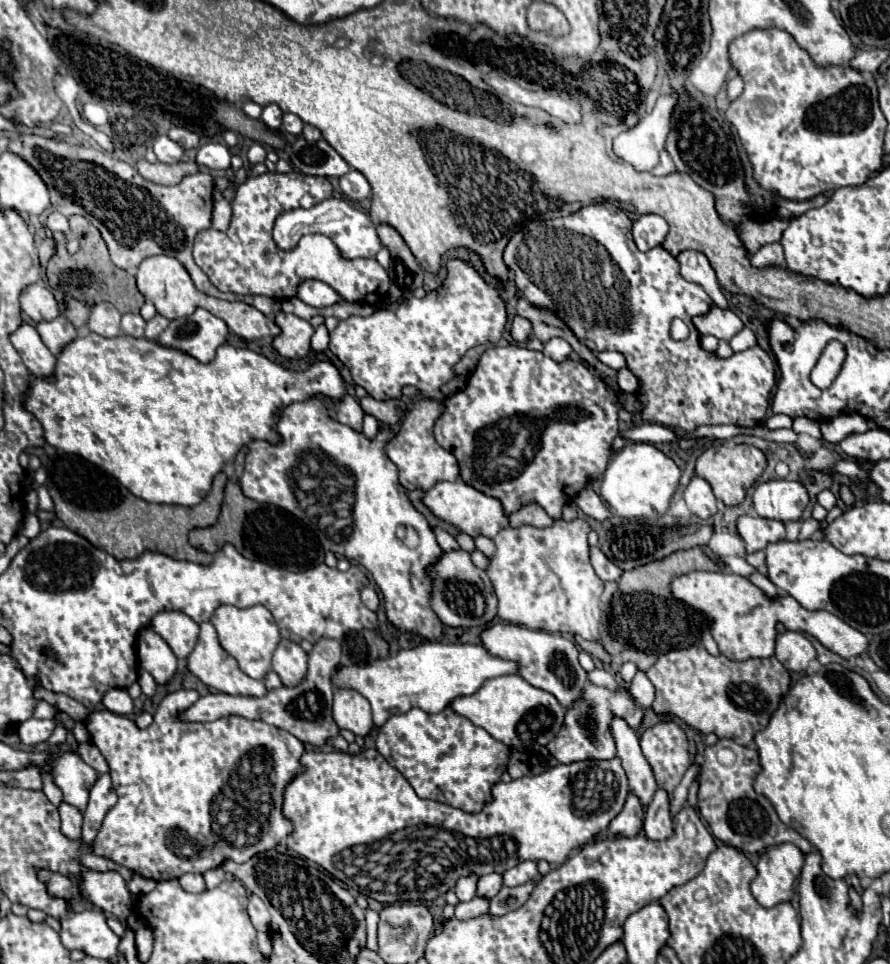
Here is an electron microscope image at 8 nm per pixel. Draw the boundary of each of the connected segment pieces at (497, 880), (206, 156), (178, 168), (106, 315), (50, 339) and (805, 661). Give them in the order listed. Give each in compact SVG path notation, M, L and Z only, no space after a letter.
M488 874L478 878L478 896L492 900L502 888L502 876L500 874Z
M208 142L198 148L196 162L210 168L210 170L226 170L230 168L230 150L224 144Z
M140 158L136 162L136 168L138 168L138 172L146 180L156 182L156 184L166 184L166 186L178 184L182 180L182 176L188 174L188 172L184 172L184 164L182 162L176 162L176 164L160 164L160 162L154 162L154 164L150 164L146 158Z
M100 302L92 306L90 318L88 318L88 328L90 332L96 332L100 336L118 336L120 334L120 312L116 310L114 304Z
M56 316L56 320L42 320L36 324L38 334L42 336L44 344L50 348L50 352L56 356L68 342L76 338L76 328L66 316Z
M786 630L776 636L776 658L792 672L804 672L816 658L816 650L802 632Z

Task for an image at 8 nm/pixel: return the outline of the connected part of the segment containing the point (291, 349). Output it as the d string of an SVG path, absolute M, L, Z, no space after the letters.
M278 312L276 324L282 332L274 338L272 346L286 358L304 358L310 350L310 336L314 334L314 328L308 324L308 320Z

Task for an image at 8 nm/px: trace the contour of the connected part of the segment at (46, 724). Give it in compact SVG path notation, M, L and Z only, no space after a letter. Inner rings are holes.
M30 718L26 722L20 724L18 728L18 736L24 744L40 744L40 742L46 742L54 730L54 722L52 720L38 720L38 718Z

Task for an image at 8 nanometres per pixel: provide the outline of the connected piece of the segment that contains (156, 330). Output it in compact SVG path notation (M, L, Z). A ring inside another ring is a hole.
M156 314L152 320L146 322L146 338L150 340L156 340L156 336L160 336L160 332L164 332L164 328L170 324L168 318Z

